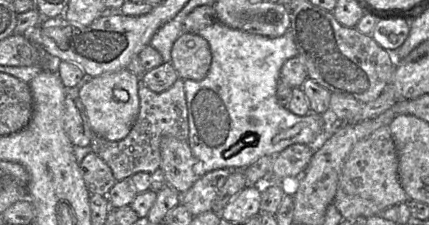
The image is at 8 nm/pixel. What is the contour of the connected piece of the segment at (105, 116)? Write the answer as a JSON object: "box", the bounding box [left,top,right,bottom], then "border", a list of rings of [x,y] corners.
{"box":[79,69,140,141],"border":[[[121,69],[91,77],[79,90],[79,97],[85,107],[89,125],[94,134],[109,140],[120,141],[133,127],[139,113],[138,84],[140,76]]]}

